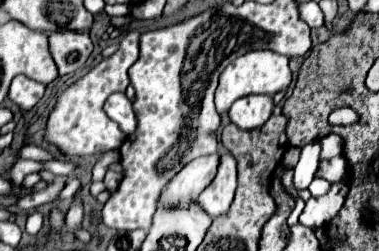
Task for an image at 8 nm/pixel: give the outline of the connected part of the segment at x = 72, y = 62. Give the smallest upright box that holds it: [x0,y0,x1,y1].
[48,33,92,77]

